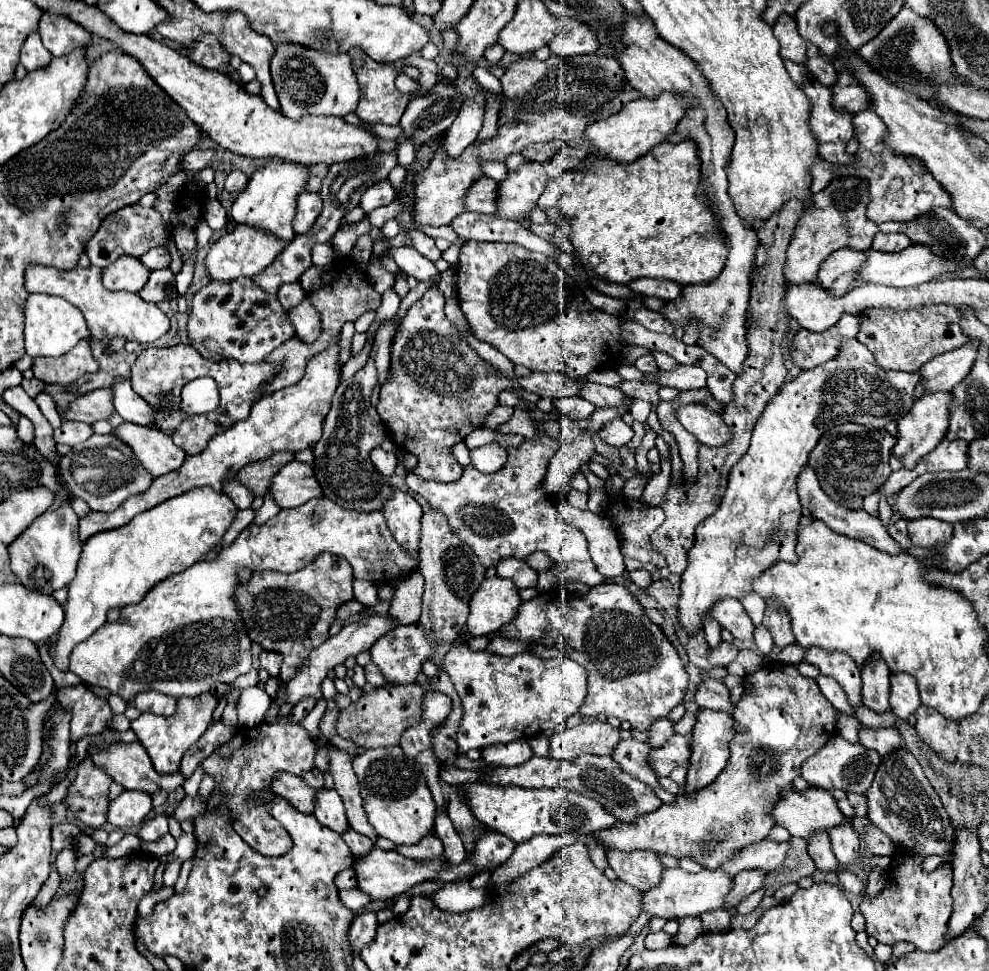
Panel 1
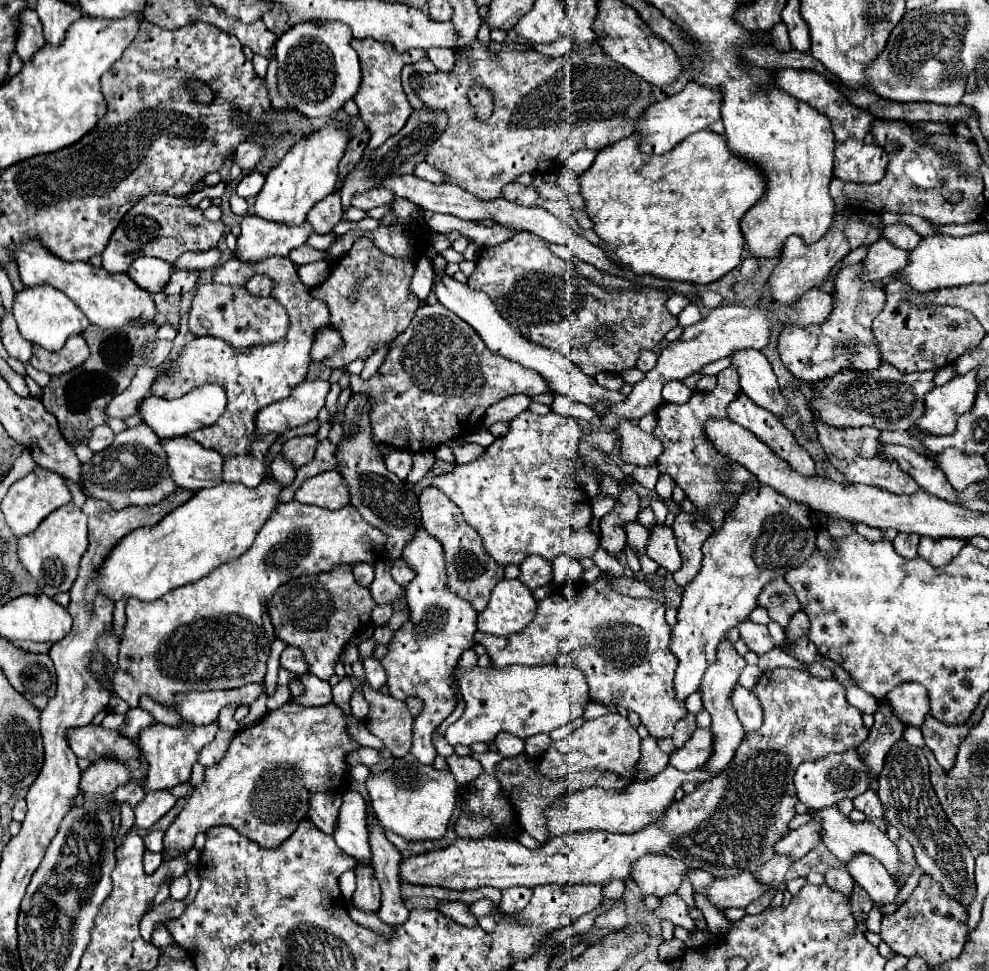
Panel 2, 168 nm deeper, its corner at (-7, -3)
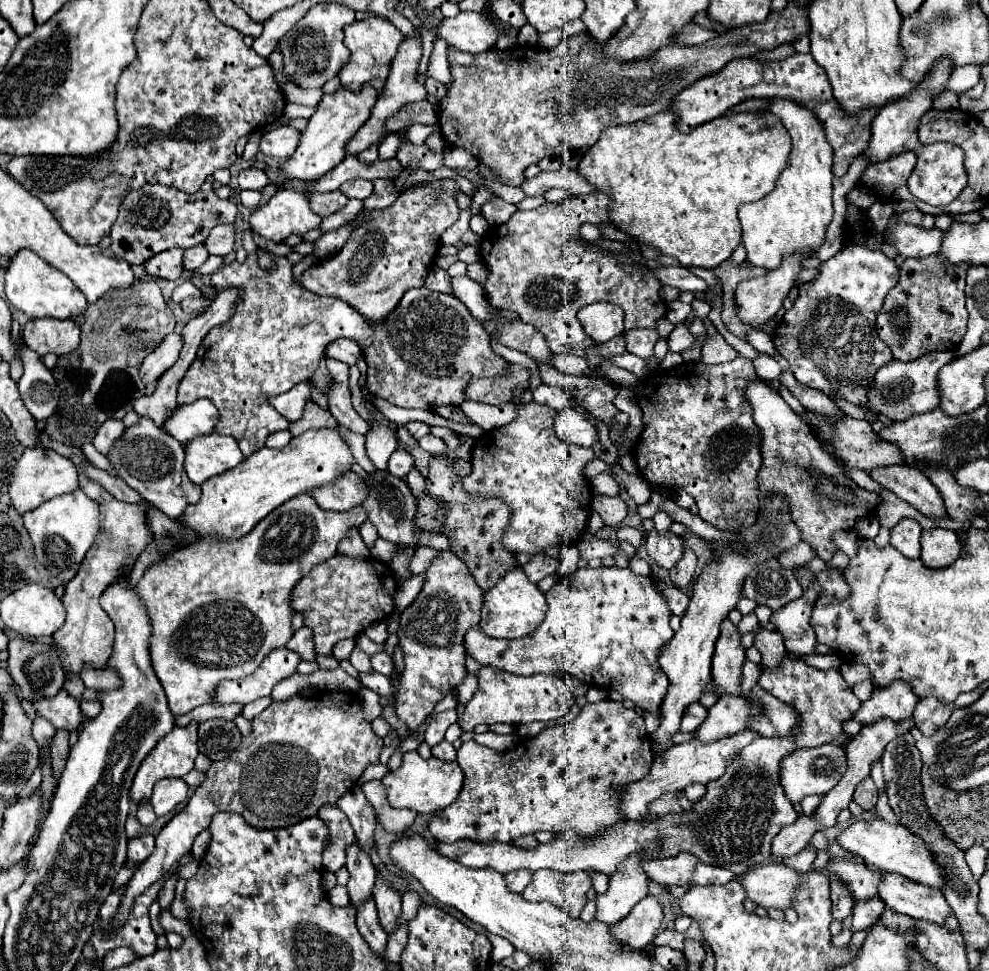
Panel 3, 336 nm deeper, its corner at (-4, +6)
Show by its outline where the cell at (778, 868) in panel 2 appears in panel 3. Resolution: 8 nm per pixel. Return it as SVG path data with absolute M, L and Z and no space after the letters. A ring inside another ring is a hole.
M801 815L793 825L781 829L781 833L773 839L773 855L775 857L791 857L809 845L811 837L821 831L817 829L817 821L813 815Z

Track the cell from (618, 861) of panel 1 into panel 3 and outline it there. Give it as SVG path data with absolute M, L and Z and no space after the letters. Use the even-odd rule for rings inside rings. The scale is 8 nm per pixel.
M679 853L675 857L645 861L643 869L647 871L651 881L657 881L661 885L691 885L693 869L697 863L697 857L689 853Z

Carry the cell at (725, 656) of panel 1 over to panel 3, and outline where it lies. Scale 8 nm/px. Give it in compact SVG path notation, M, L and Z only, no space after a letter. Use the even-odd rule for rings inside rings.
M725 619L721 623L721 637L717 639L713 655L713 685L721 689L721 695L739 693L743 661L745 649L741 647L741 635L737 631L737 625Z

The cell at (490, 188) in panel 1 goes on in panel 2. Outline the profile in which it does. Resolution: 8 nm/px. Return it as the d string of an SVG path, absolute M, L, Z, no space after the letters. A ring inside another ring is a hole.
M512 182L512 184L504 186L502 198L508 200L508 202L514 202L518 206L536 206L536 202L538 202L540 196L536 194L534 186L522 186L522 184Z

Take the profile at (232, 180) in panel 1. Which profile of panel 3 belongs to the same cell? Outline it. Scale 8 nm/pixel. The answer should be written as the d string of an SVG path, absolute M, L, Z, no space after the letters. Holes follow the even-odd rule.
M249 167L249 169L241 171L241 175L239 175L239 189L263 189L269 183L271 181L265 175L265 171L255 169L255 167Z

